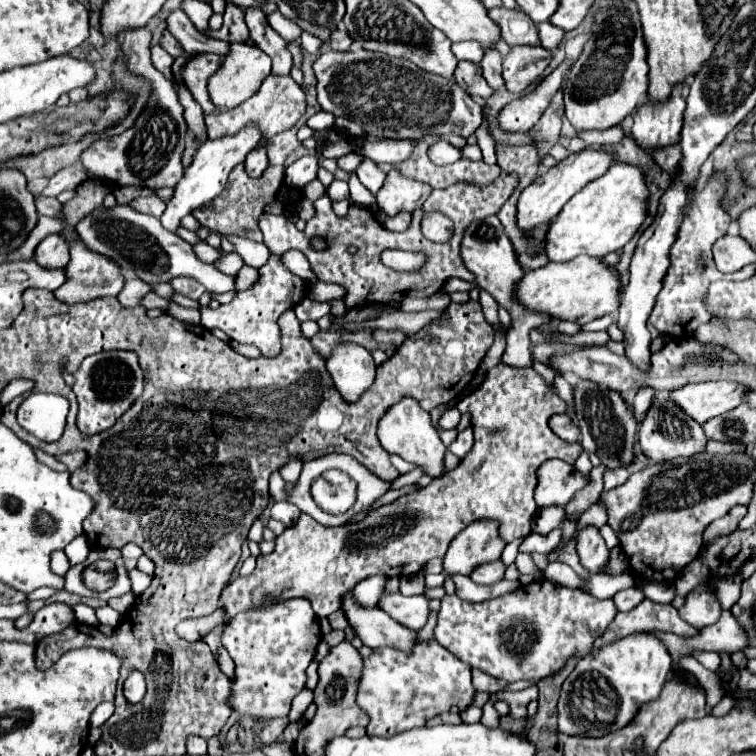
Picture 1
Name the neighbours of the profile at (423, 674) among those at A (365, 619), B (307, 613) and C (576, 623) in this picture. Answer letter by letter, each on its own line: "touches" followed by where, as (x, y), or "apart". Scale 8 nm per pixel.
A: touches (397, 649)
B: apart
C: touches (452, 653)

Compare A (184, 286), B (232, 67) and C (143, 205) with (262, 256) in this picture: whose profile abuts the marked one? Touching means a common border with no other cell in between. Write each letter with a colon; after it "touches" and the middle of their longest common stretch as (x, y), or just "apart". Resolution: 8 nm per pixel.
A: apart
B: apart
C: apart

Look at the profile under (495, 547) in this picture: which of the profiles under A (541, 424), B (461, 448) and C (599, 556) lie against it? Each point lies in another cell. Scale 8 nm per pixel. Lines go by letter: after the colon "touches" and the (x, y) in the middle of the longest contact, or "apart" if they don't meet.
A: touches (471, 523)
B: apart
C: apart

